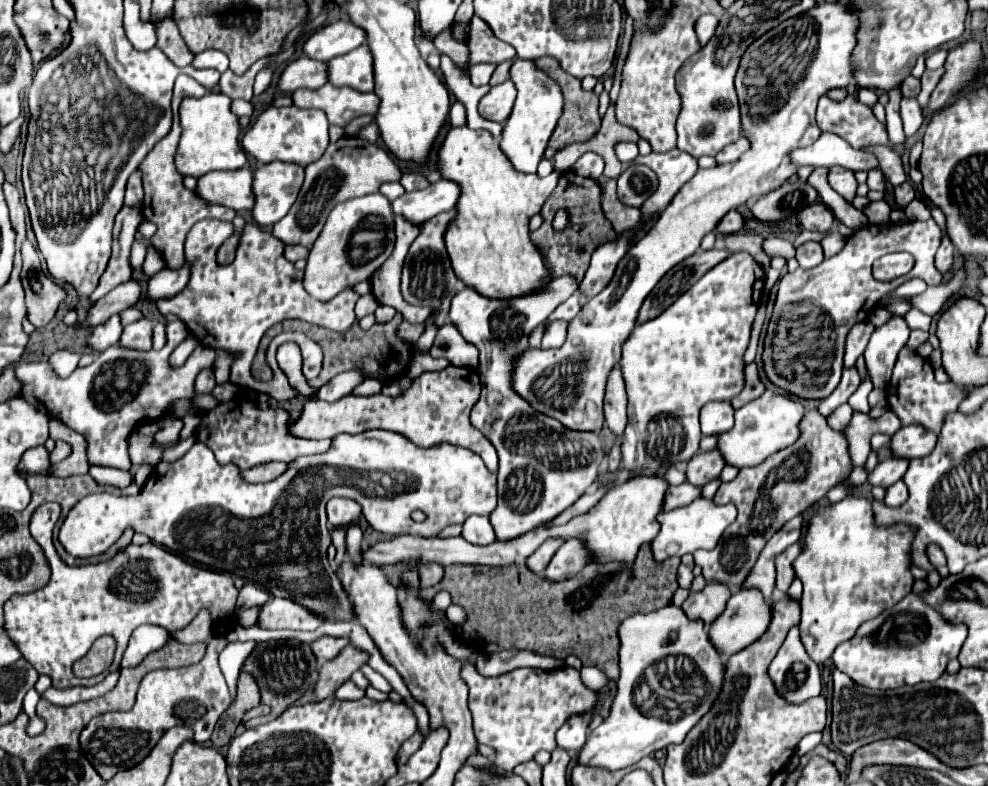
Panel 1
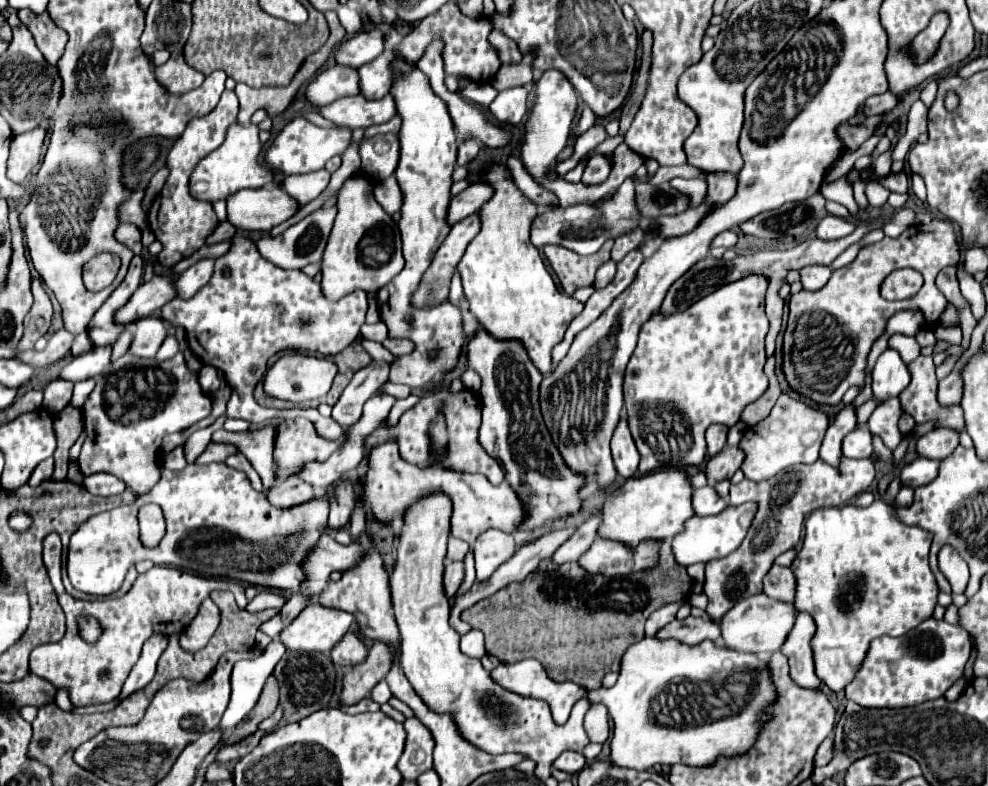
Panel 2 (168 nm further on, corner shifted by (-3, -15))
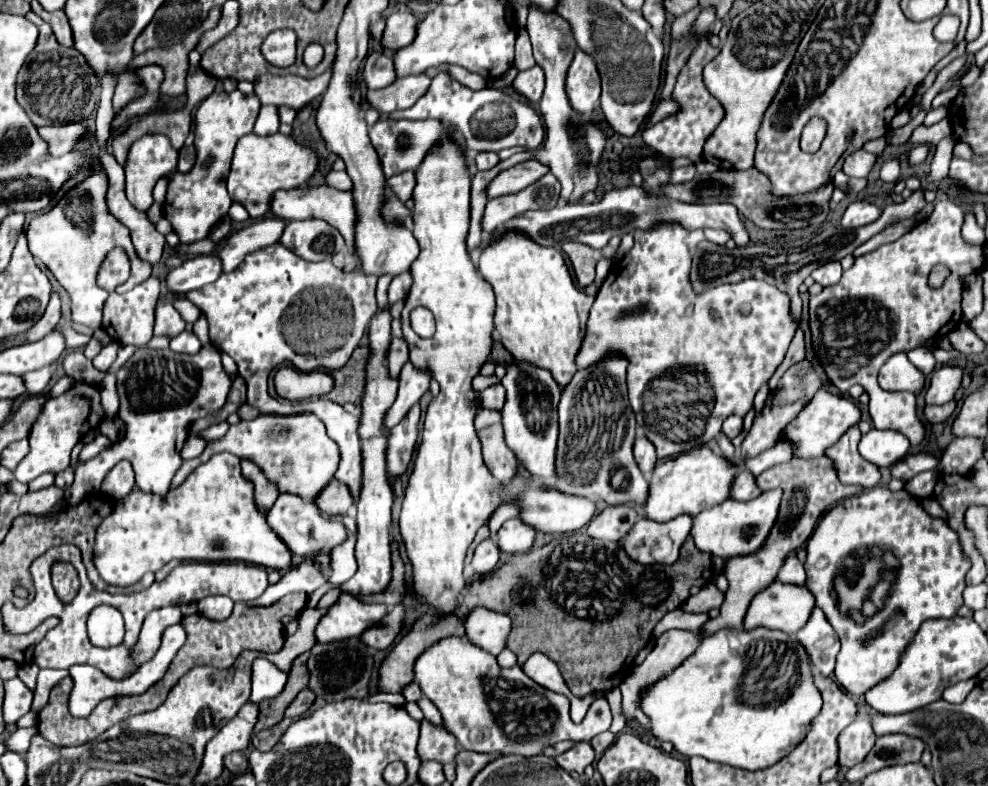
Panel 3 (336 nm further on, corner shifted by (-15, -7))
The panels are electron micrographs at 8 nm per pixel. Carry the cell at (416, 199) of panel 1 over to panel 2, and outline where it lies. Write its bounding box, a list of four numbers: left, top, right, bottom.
[448,181,494,223]

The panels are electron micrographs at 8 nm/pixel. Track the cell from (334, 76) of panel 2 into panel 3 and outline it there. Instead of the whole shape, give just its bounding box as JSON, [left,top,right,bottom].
[362,51,396,89]

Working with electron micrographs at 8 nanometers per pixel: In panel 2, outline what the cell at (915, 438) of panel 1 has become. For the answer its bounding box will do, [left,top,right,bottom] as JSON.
[916,427,960,459]

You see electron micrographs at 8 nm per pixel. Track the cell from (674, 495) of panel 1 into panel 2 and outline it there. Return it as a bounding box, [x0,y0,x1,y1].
[692,485,728,515]

